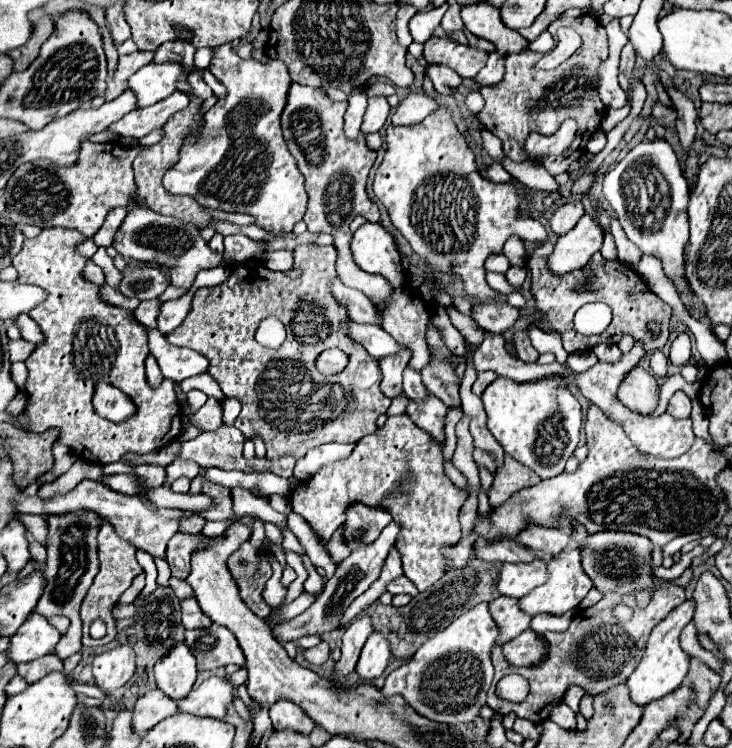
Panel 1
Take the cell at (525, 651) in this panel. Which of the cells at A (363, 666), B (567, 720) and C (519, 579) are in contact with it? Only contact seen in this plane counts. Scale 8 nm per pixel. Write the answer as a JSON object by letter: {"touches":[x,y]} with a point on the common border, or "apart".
{"A":"apart","B":"apart","C":"apart"}

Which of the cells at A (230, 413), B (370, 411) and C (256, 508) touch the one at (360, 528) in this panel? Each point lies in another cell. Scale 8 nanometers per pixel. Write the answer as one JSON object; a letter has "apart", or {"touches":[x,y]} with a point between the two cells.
{"A":"apart","B":"apart","C":"apart"}

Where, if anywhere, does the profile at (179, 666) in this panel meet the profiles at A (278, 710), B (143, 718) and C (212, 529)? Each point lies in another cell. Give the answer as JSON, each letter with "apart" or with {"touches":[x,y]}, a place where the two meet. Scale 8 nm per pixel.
{"A":"apart","B":{"touches":[165,694]},"C":"apart"}

